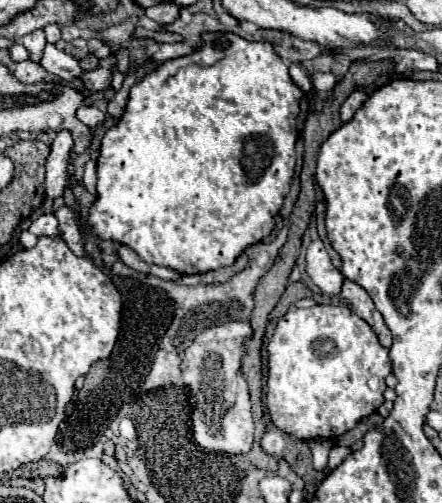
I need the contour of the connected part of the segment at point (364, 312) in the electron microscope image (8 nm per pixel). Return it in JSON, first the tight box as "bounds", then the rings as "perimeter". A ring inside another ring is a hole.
{"bounds":[340,280,392,346],"perimeter":[[[344,280],[340,296],[344,300],[348,300],[348,304],[354,308],[354,312],[372,326],[372,330],[378,334],[382,346],[392,346],[392,334],[390,334],[388,326],[384,324],[382,314],[376,310],[372,298],[368,296],[368,292],[362,286],[358,286],[352,280]]]}

